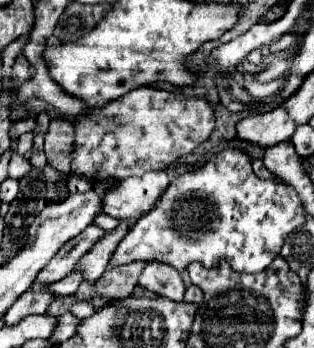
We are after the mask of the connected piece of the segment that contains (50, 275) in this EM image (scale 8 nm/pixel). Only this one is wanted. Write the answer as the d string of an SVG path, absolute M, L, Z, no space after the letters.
M92 224L92 226L88 226L86 230L82 230L82 236L76 236L74 240L66 242L66 244L56 252L56 256L48 262L48 266L44 266L44 268L40 270L40 274L38 274L36 280L34 280L34 286L46 286L46 284L58 282L58 280L62 280L64 276L68 276L68 274L74 270L78 258L80 258L84 252L88 252L88 250L92 248L92 244L94 244L100 236L102 236L102 228L98 228L98 226Z

